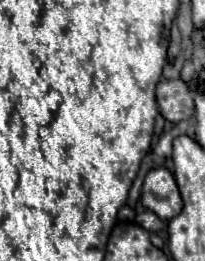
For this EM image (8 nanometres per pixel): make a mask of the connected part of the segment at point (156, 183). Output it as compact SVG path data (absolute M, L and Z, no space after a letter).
M167 168L149 170L141 188L141 204L163 220L171 220L181 212L183 202L175 178Z

